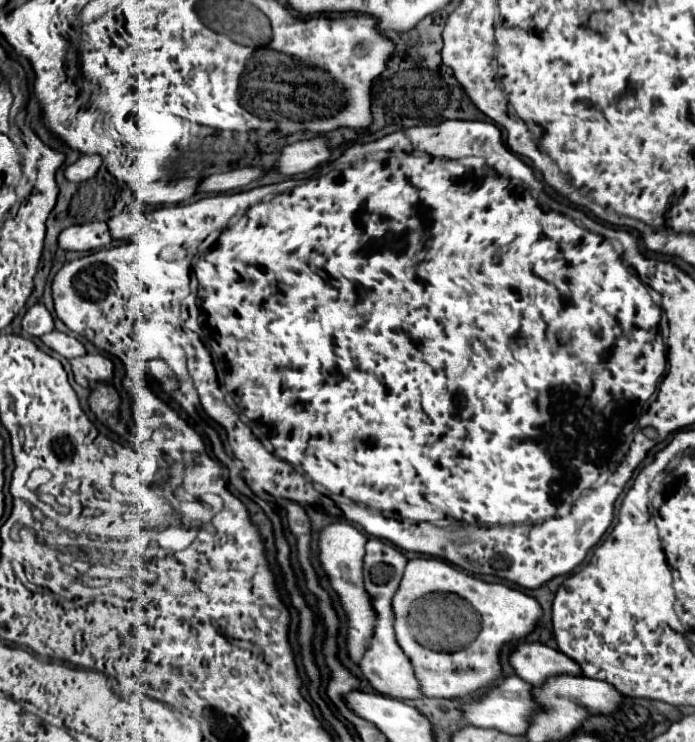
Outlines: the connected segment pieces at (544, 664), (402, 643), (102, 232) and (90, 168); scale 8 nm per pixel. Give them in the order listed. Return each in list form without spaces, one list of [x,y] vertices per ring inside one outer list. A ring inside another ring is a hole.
[[[520,642],[510,652],[510,666],[516,676],[536,686],[554,674],[582,674],[578,664],[542,642]]]
[[[436,558],[408,560],[400,588],[392,598],[392,612],[396,642],[414,668],[422,696],[428,698],[466,698],[478,688],[494,682],[500,676],[498,654],[502,644],[530,634],[542,616],[540,604],[524,592],[506,584],[488,584]]]
[[[92,222],[82,226],[70,226],[60,232],[58,236],[58,248],[62,250],[98,250],[110,246],[114,240],[110,238],[110,232],[106,230],[104,222]]]
[[[92,154],[92,156],[80,156],[74,164],[70,164],[66,170],[64,170],[64,176],[66,180],[70,182],[84,182],[88,178],[92,178],[98,168],[102,166],[102,156],[98,154]]]

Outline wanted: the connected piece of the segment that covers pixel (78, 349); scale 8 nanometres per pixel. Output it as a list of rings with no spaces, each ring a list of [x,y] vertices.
[[[52,330],[52,332],[44,334],[44,336],[42,336],[42,342],[44,342],[50,350],[58,352],[60,356],[64,356],[64,358],[68,358],[68,360],[86,354],[86,348],[82,346],[82,342],[78,342],[74,336],[68,336],[68,334],[58,332],[58,330]]]

